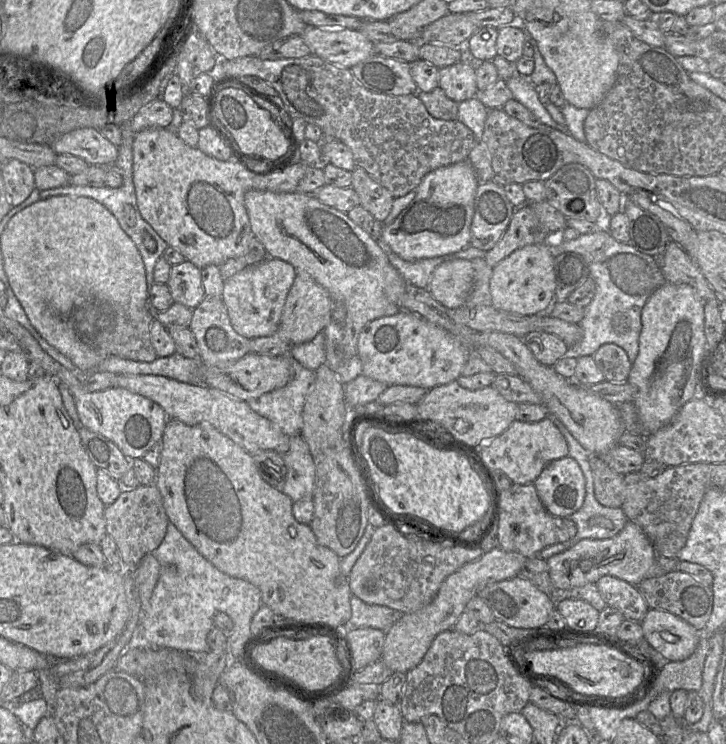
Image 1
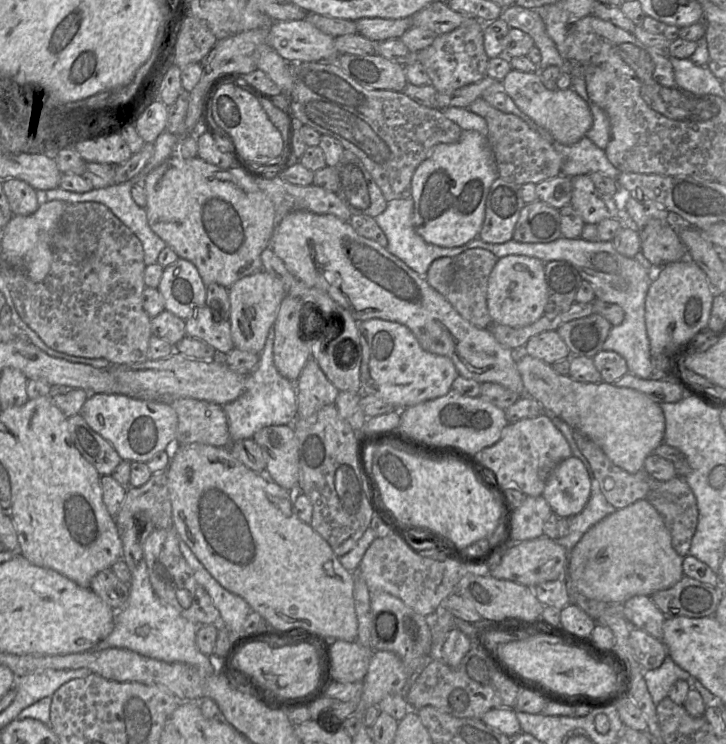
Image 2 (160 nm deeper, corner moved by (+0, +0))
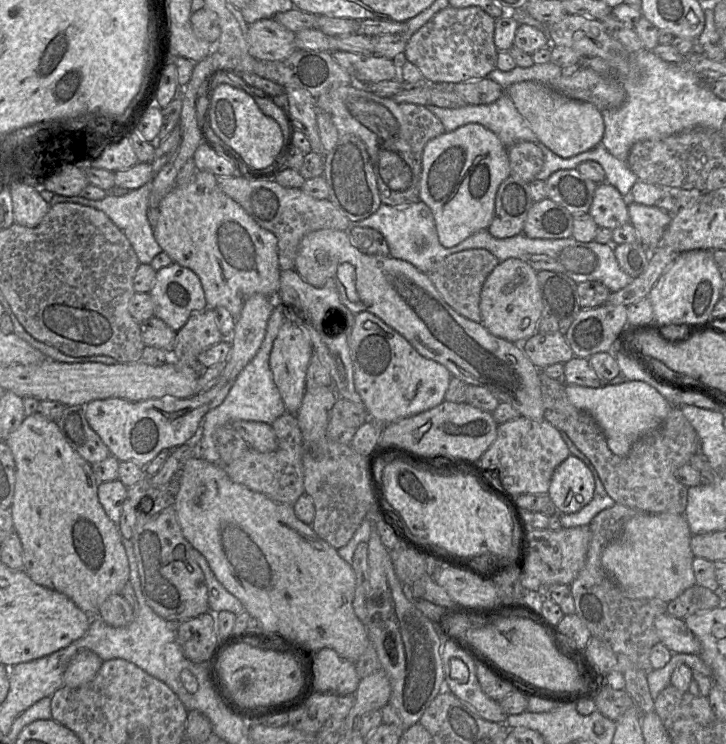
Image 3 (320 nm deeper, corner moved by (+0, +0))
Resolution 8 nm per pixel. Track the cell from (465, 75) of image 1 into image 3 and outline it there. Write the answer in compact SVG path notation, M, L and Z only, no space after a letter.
M447 6L408 39L403 59L415 65L427 83L457 84L486 78L497 63L495 22L495 18L478 6Z

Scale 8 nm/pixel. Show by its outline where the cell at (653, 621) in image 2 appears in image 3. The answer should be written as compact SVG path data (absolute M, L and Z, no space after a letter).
M664 613L654 621L660 642L672 653L699 655L699 640L686 626L683 619Z

